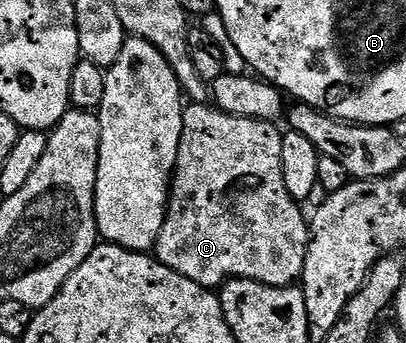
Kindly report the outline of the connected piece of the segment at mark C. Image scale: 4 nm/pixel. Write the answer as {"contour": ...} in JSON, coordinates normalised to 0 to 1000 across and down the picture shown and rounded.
{"contour":[[[473,303],[453,327],[453,382],[438,431],[433,493],[424,499],[424,536],[414,571],[414,627],[404,633],[399,676],[379,720],[379,749],[409,781],[458,805],[458,816],[478,816],[478,828],[539,840],[576,810],[613,810],[618,822],[643,822],[658,834],[717,834],[749,793],[764,659],[746,624],[741,592],[727,589],[704,560],[704,525],[695,525],[695,408],[700,391],[687,364],[648,356],[633,344],[599,344],[559,332],[554,321],[532,318],[522,303]]]}

